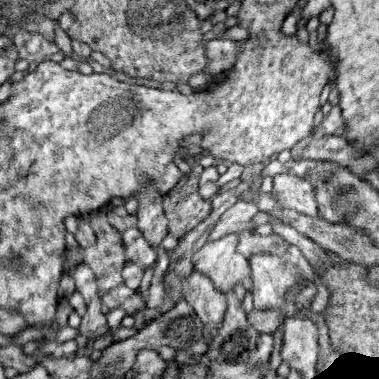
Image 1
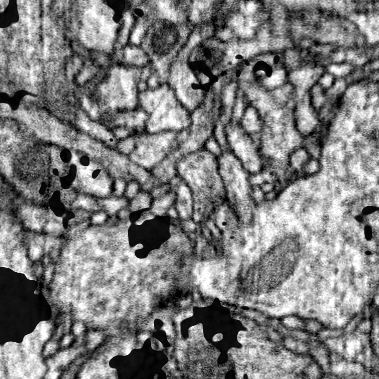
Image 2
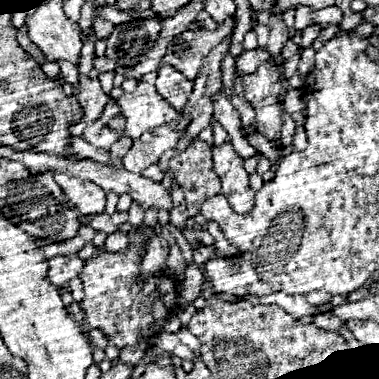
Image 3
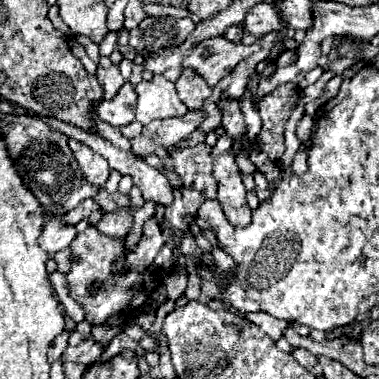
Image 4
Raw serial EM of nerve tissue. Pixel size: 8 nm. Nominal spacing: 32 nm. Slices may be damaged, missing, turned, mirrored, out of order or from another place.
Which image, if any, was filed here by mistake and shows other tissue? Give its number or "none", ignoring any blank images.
none

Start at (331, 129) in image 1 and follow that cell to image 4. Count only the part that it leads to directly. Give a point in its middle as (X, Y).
(58, 236)

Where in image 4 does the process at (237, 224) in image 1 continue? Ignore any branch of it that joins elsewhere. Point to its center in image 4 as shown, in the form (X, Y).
(161, 134)

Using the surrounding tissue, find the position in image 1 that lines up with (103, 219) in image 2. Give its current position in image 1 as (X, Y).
(281, 154)

